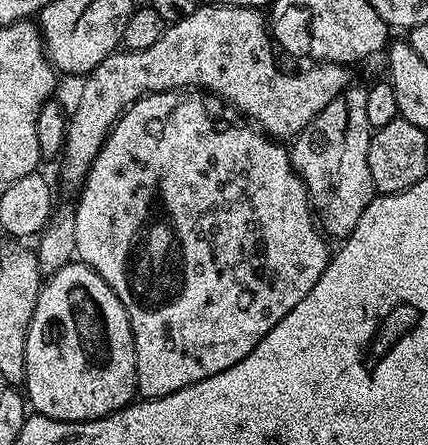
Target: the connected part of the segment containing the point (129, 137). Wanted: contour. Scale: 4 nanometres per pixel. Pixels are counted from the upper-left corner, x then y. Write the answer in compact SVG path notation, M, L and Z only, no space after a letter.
M174 90L172 92L148 92L143 98L135 101L117 119L109 137L103 142L103 146L99 150L99 154L95 158L95 162L91 166L91 170L87 174L84 184L80 185L79 192L81 197L75 203L75 246L77 247L76 259L82 264L94 268L103 279L111 286L111 290L115 290L115 294L119 298L119 302L123 302L123 306L127 310L127 318L131 322L131 330L135 338L135 358L137 359L137 391L146 400L158 400L167 394L175 394L175 390L183 390L192 384L203 382L203 378L211 378L215 374L219 374L223 370L227 370L231 366L235 366L235 362L239 362L243 358L247 358L247 354L251 354L251 350L255 350L255 346L262 340L267 333L271 331L277 323L284 318L295 306L299 306L299 302L303 302L303 298L307 298L307 294L311 290L311 286L315 286L315 282L319 282L319 278L323 274L323 270L329 265L331 259L330 241L327 239L324 231L319 227L318 221L315 219L314 209L311 207L309 192L305 188L305 184L301 181L297 171L293 169L293 164L289 160L289 148L284 143L278 142L274 137L264 133L257 127L256 123L250 122L246 117L242 116L236 108L230 106L219 96L206 94L201 90Z

